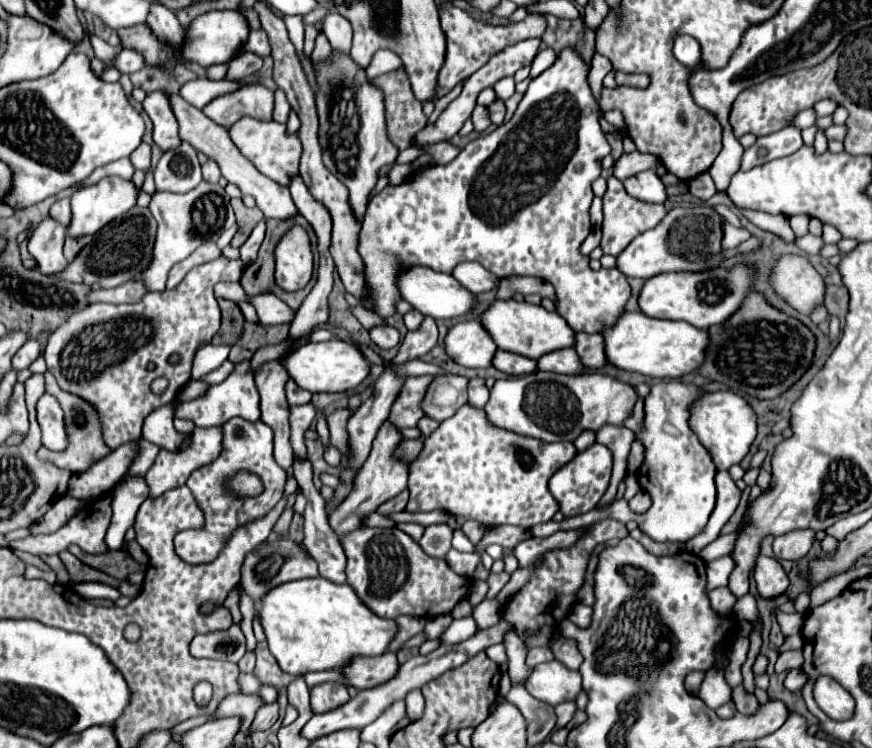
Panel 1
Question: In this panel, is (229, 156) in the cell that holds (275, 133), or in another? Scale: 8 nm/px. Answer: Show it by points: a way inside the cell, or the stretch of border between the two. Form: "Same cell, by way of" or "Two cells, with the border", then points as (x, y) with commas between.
Two cells, with the border (229, 128), (231, 139), (238, 146), (239, 151), (264, 176), (271, 178), (282, 186), (288, 187)

